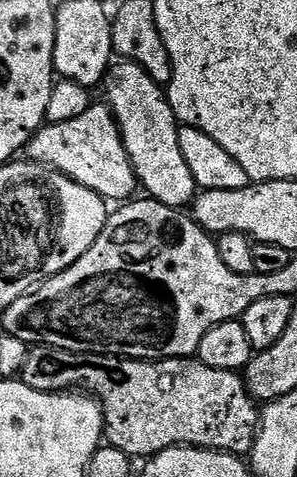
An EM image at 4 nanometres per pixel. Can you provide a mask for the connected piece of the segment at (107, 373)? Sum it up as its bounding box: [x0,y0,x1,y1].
[20,345,260,459]

